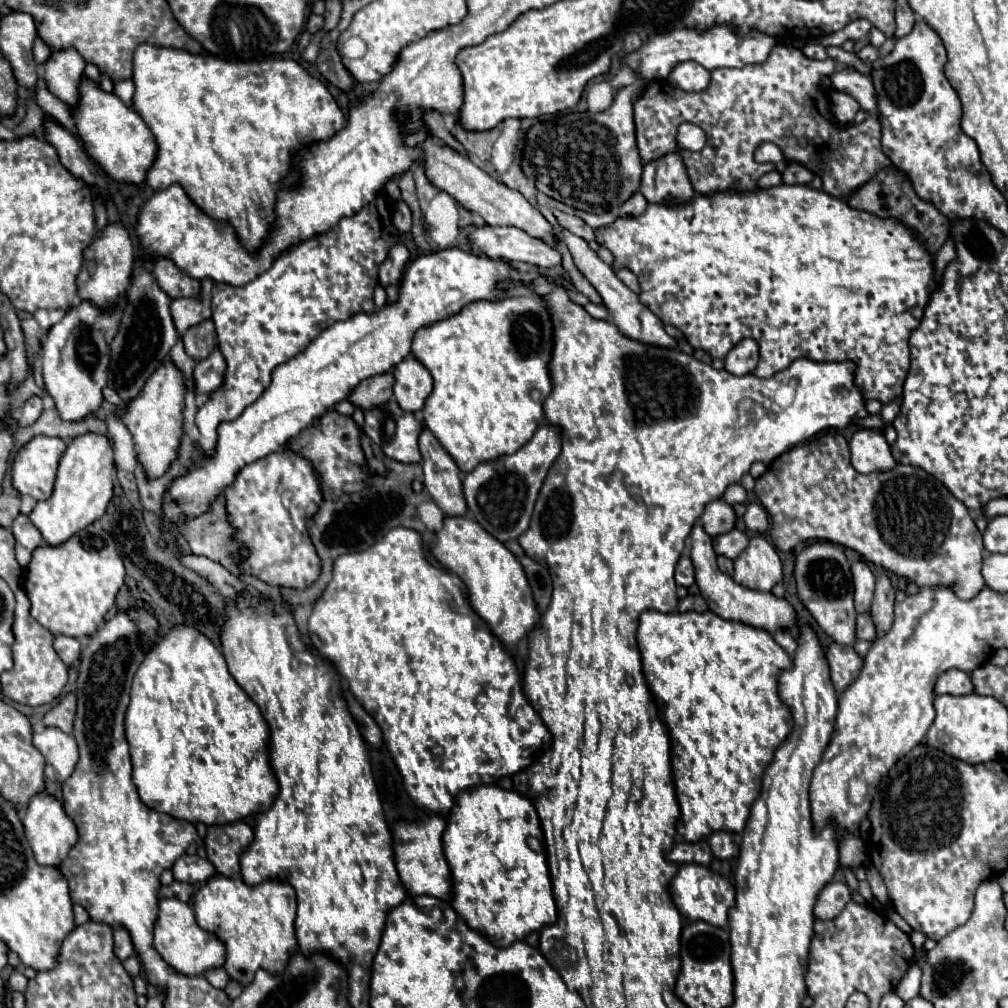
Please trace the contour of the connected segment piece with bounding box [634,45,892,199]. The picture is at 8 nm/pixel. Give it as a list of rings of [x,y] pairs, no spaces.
[[[776,45],[768,59],[764,63],[744,65],[740,69],[714,69],[712,71],[712,83],[710,89],[704,89],[704,93],[686,93],[682,89],[676,89],[670,81],[652,81],[646,85],[640,99],[634,103],[634,121],[636,121],[636,141],[638,151],[644,163],[654,161],[656,157],[662,157],[664,153],[676,151],[676,131],[680,123],[694,123],[704,129],[706,133],[706,147],[700,153],[692,151],[680,151],[684,157],[684,165],[690,177],[690,183],[694,191],[708,195],[724,189],[736,189],[736,191],[752,191],[758,185],[758,163],[754,159],[754,151],[770,141],[778,145],[788,161],[798,161],[806,165],[810,171],[822,177],[824,191],[832,197],[844,199],[844,193],[852,189],[852,185],[860,185],[860,181],[868,181],[880,165],[892,165],[890,159],[882,151],[880,143],[880,121],[876,117],[868,117],[860,125],[852,125],[848,129],[840,129],[840,123],[830,115],[828,111],[828,99],[820,91],[818,83],[824,75],[832,75],[836,71],[836,61],[824,59],[814,61],[802,55],[800,49],[788,47],[788,45]]]

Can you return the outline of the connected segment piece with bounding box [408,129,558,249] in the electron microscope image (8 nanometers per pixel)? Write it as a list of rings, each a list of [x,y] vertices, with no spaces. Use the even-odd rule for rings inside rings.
[[[420,129],[420,133],[408,135],[408,145],[420,145],[420,149],[424,149],[424,165],[426,165],[428,179],[438,189],[452,195],[462,207],[466,207],[468,211],[480,215],[488,225],[512,225],[512,227],[518,227],[518,229],[526,231],[528,235],[536,237],[536,239],[542,239],[546,245],[556,249],[558,241],[556,241],[552,225],[518,191],[506,187],[504,183],[498,183],[496,179],[492,179],[488,173],[484,173],[480,167],[476,167],[466,155],[460,155],[458,151],[454,151],[450,147],[438,147],[434,143],[434,139],[428,135],[426,129]]]

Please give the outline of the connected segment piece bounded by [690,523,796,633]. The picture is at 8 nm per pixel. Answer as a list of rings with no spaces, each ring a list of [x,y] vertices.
[[[698,523],[694,525],[694,529],[690,533],[690,541],[692,541],[690,559],[692,559],[694,571],[696,571],[694,573],[696,585],[700,589],[700,595],[706,599],[710,611],[714,611],[718,617],[724,617],[730,621],[740,621],[740,623],[746,623],[752,627],[760,627],[770,633],[774,633],[778,629],[790,629],[796,625],[796,611],[792,609],[792,605],[786,599],[778,599],[772,593],[744,589],[730,575],[724,575],[718,569],[716,553],[712,549],[712,537],[708,537],[708,533],[702,529],[702,525],[698,525]]]

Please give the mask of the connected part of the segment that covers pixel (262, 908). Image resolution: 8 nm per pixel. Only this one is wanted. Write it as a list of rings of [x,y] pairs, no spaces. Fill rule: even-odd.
[[[212,877],[194,895],[194,913],[202,929],[218,935],[226,943],[226,965],[230,979],[248,985],[258,969],[282,973],[290,953],[296,951],[294,919],[296,919],[296,893],[290,883],[268,879],[258,885],[246,885],[242,879]],[[272,911],[272,915],[270,915]]]

